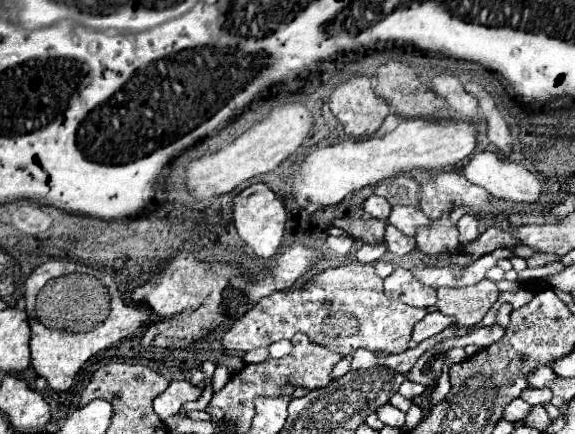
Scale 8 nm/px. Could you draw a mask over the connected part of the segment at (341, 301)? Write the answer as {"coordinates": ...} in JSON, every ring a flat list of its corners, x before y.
{"coordinates":[[351,261,317,273,307,281,303,291,275,291,263,297,235,321,221,341,229,351,251,351,255,347,269,347,281,339,293,339,295,333,305,333,313,343,341,355,349,355,359,347,391,355,407,349,411,329,425,313,425,309,407,307,405,303,389,299,383,291,383,279,375,273,373,265]]}

